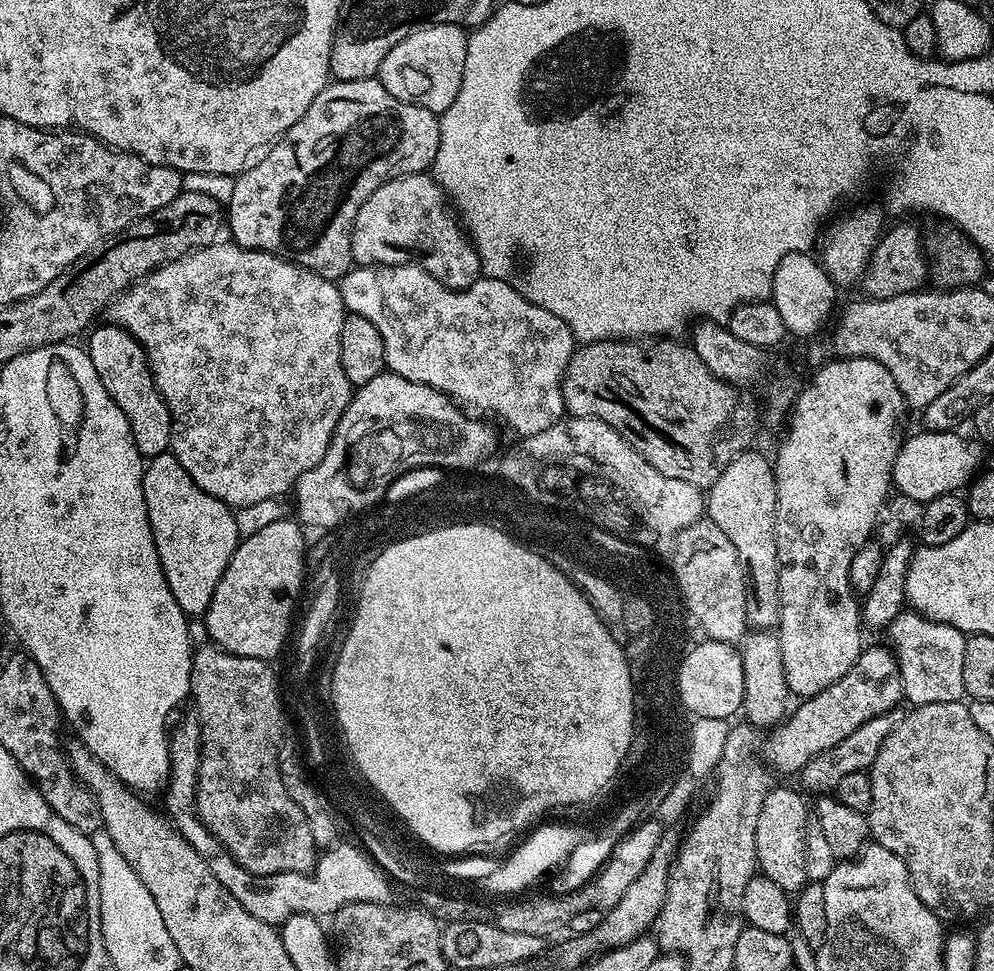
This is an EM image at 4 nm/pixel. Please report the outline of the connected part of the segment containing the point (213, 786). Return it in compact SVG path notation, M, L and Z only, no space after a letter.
M205 646L195 649L192 653L192 669L190 670L190 704L193 704L194 714L200 723L202 734L202 754L200 755L200 770L198 772L198 786L196 787L196 812L222 846L232 857L246 870L257 872L259 876L274 874L275 872L307 872L311 873L316 867L318 849L314 837L310 832L306 814L299 808L286 792L280 777L280 743L282 742L282 706L280 705L281 685L276 685L276 676L272 673L273 665L266 660L258 658L246 658L233 652L227 652L225 648Z

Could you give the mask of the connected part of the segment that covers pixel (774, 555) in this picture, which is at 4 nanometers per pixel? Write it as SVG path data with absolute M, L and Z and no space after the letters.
M749 450L743 452L738 458L734 458L734 462L730 462L730 466L726 466L726 470L722 470L722 474L718 478L718 482L714 482L712 487L706 492L706 516L707 519L714 522L714 526L718 526L718 530L722 530L722 534L726 534L726 538L730 538L730 542L734 546L734 550L738 550L738 558L744 565L744 578L748 582L746 590L746 618L748 619L748 627L752 630L772 630L779 625L780 622L780 591L778 590L778 574L780 573L780 563L778 562L778 542L776 541L776 503L778 502L778 494L776 493L776 469L773 461L768 460L760 452Z

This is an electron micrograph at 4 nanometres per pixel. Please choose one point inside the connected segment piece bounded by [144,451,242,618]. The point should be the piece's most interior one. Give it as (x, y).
(195, 534)

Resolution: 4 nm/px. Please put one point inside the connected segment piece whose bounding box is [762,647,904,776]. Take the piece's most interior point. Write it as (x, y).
(872, 687)

